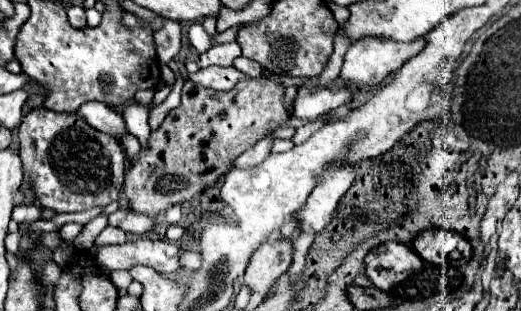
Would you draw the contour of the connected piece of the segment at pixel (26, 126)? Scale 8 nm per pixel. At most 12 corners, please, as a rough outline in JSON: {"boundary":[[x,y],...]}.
{"boundary":[[33,108],[23,174],[43,208],[119,200],[125,152],[77,112]]}

